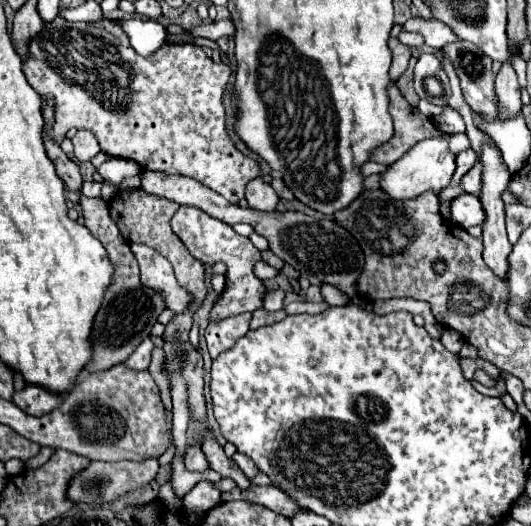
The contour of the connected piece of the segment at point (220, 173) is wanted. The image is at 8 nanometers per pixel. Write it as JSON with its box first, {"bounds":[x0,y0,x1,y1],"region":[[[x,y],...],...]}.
{"bounds":[23,16,259,204],"region":[[[57,16],[43,26],[43,32],[37,38],[33,38],[29,52],[31,54],[23,64],[29,84],[41,96],[53,96],[57,102],[55,126],[51,128],[55,142],[61,142],[69,128],[89,130],[95,134],[101,152],[117,158],[131,158],[141,168],[189,176],[209,186],[231,204],[239,204],[245,184],[259,176],[259,162],[245,156],[227,134],[223,94],[231,70],[223,62],[215,64],[199,46],[165,44],[161,50],[153,52],[151,58],[143,58],[131,48],[127,34],[113,20],[89,24],[69,22]]]}

